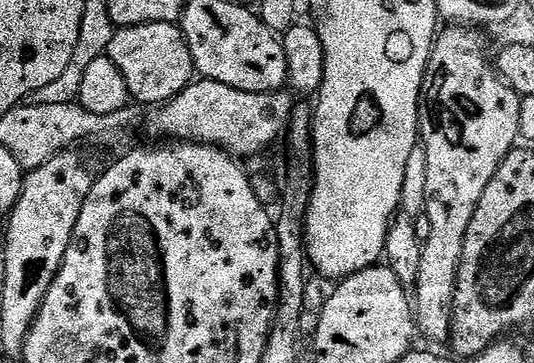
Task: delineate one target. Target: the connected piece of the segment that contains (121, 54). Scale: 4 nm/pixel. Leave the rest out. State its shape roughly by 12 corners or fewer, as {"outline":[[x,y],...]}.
{"outline":[[182,26],[120,27],[107,58],[139,105],[196,78]]}

